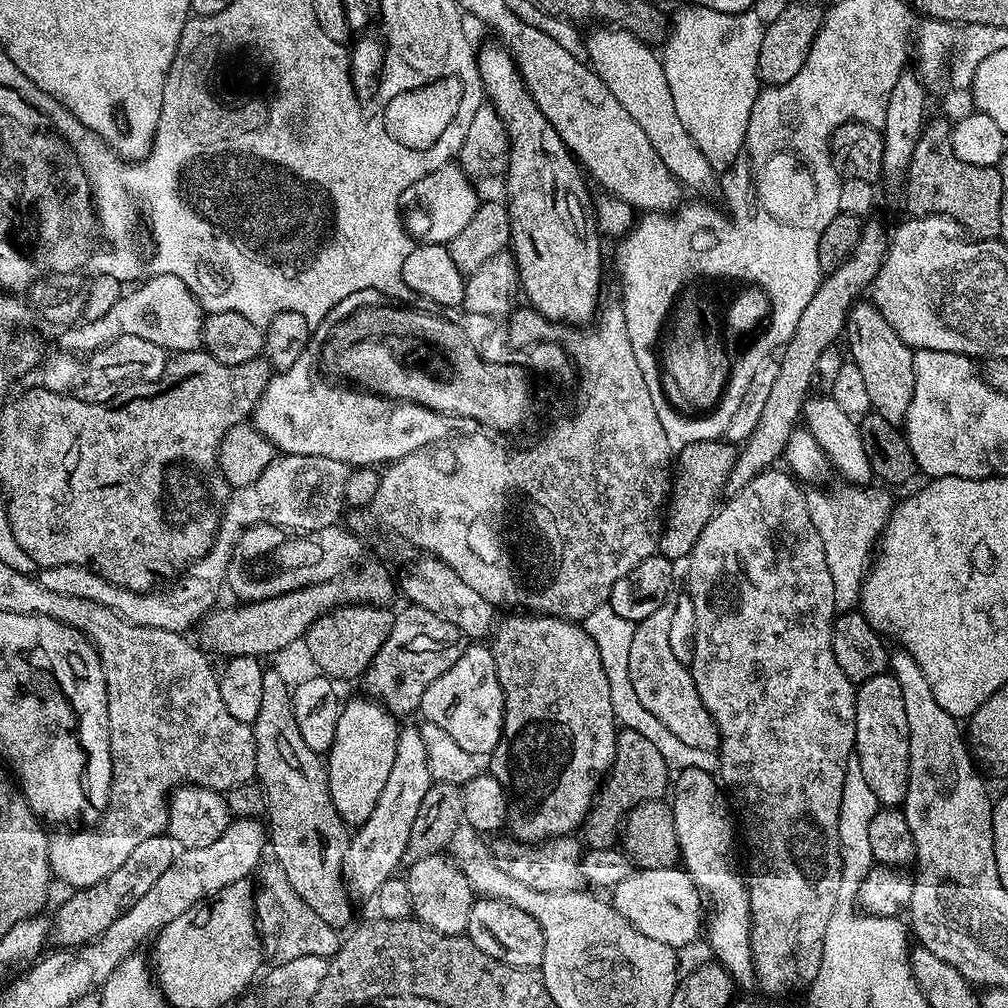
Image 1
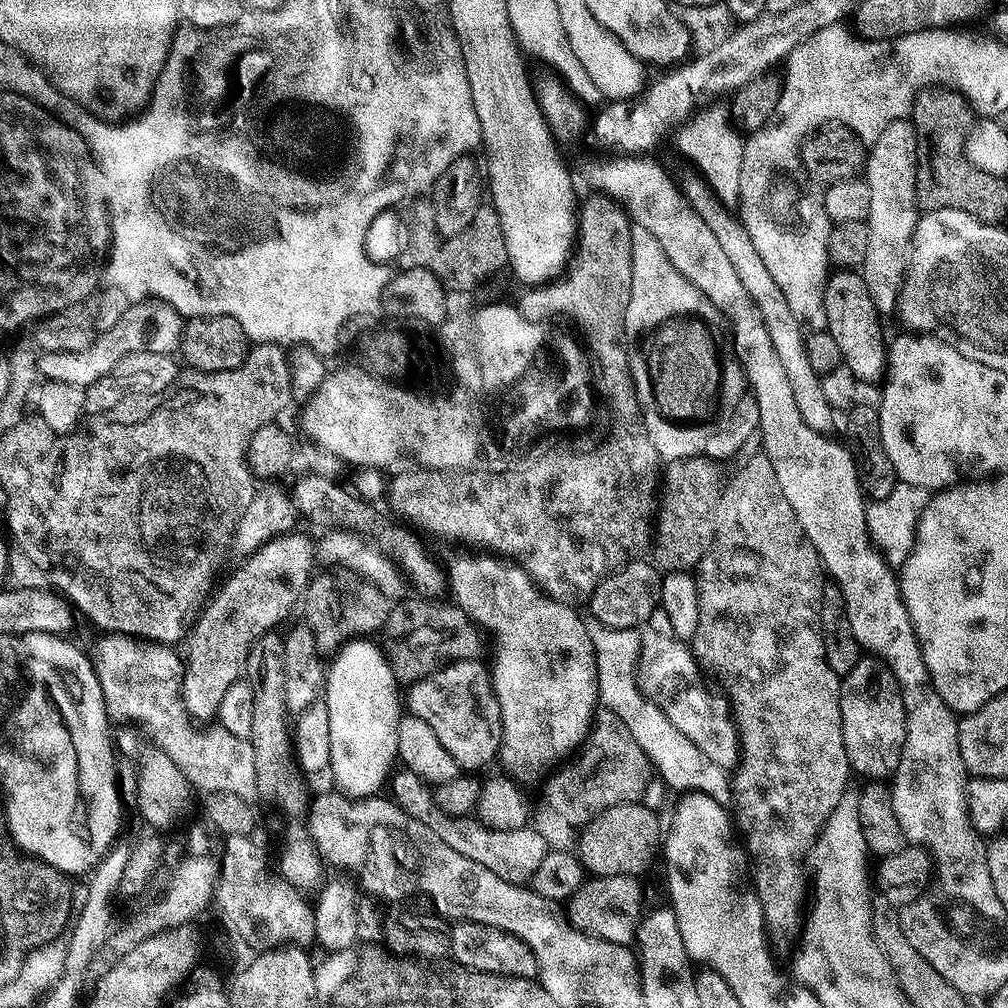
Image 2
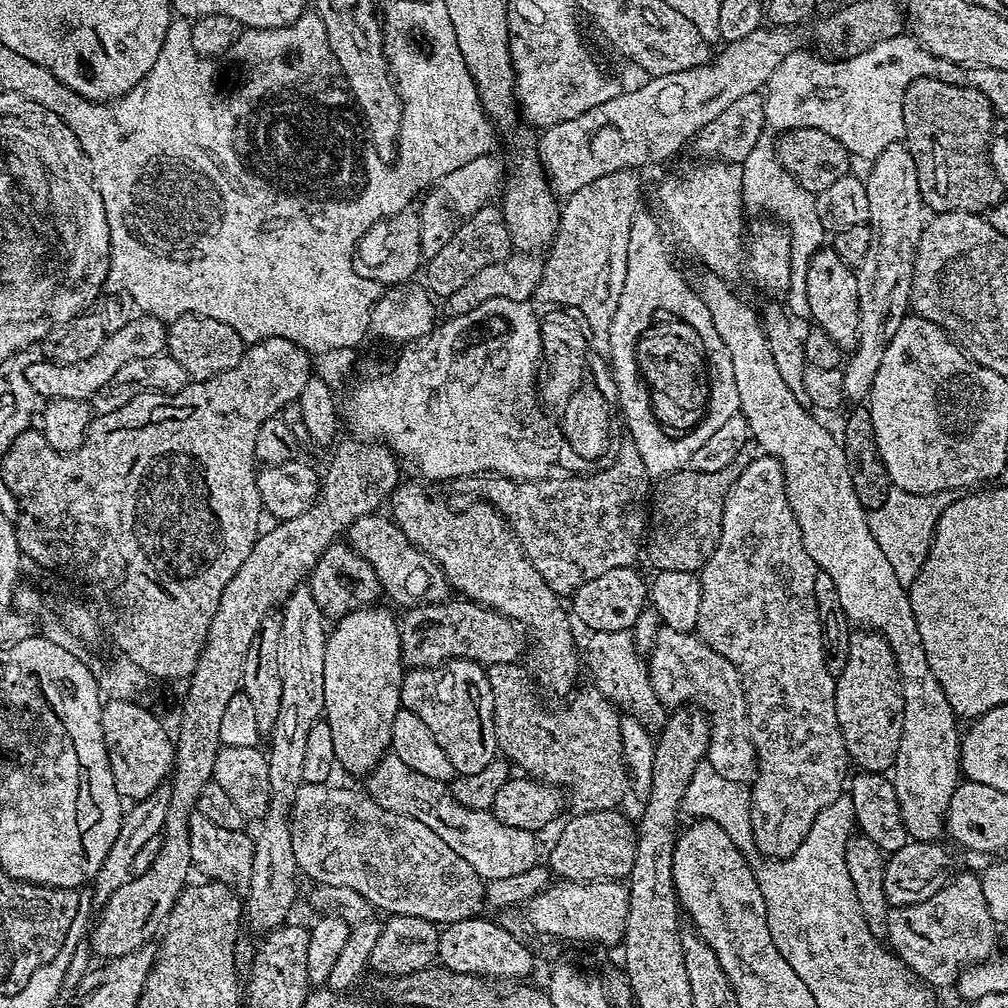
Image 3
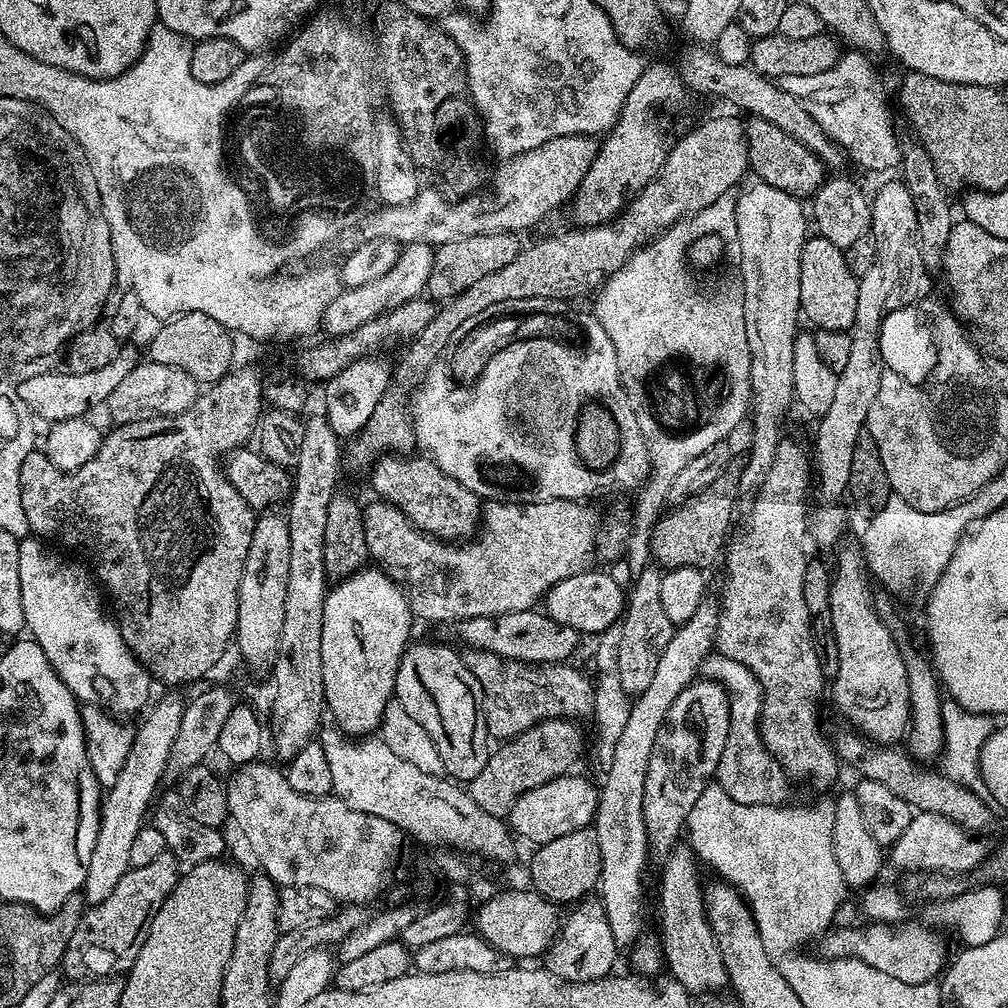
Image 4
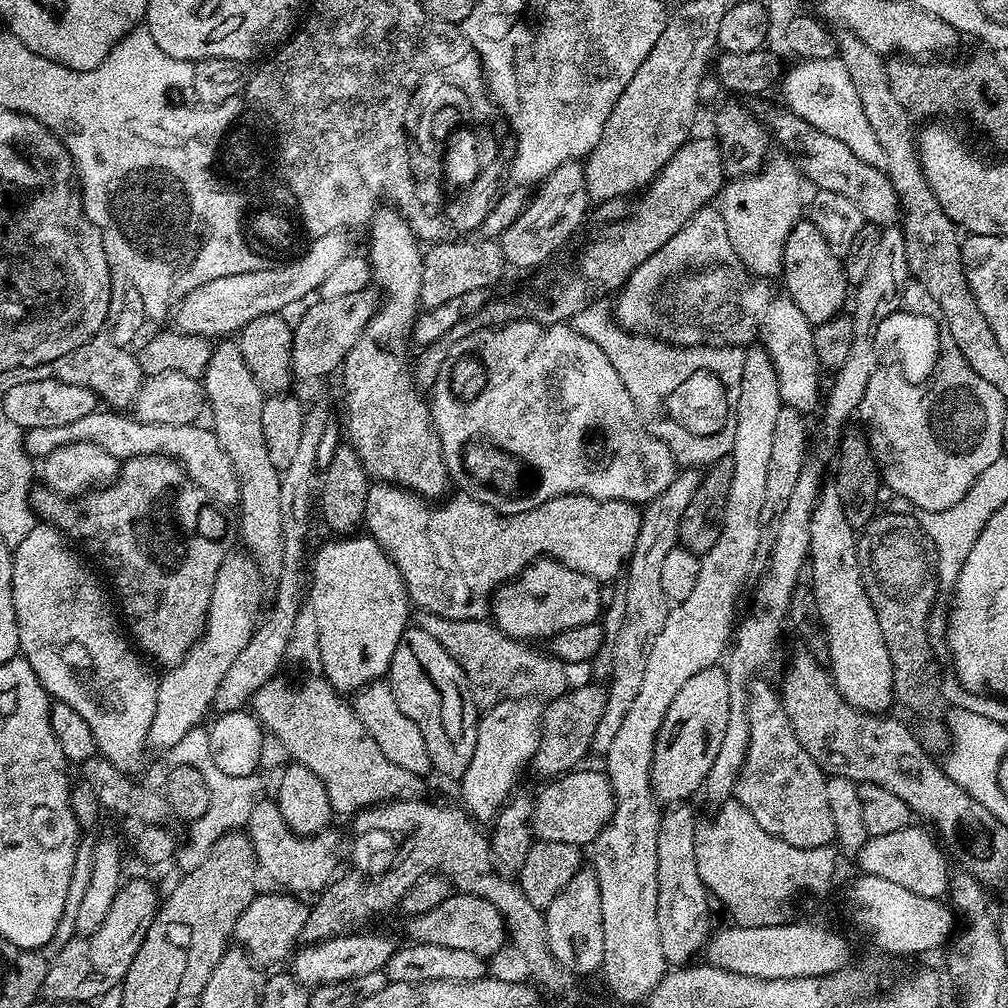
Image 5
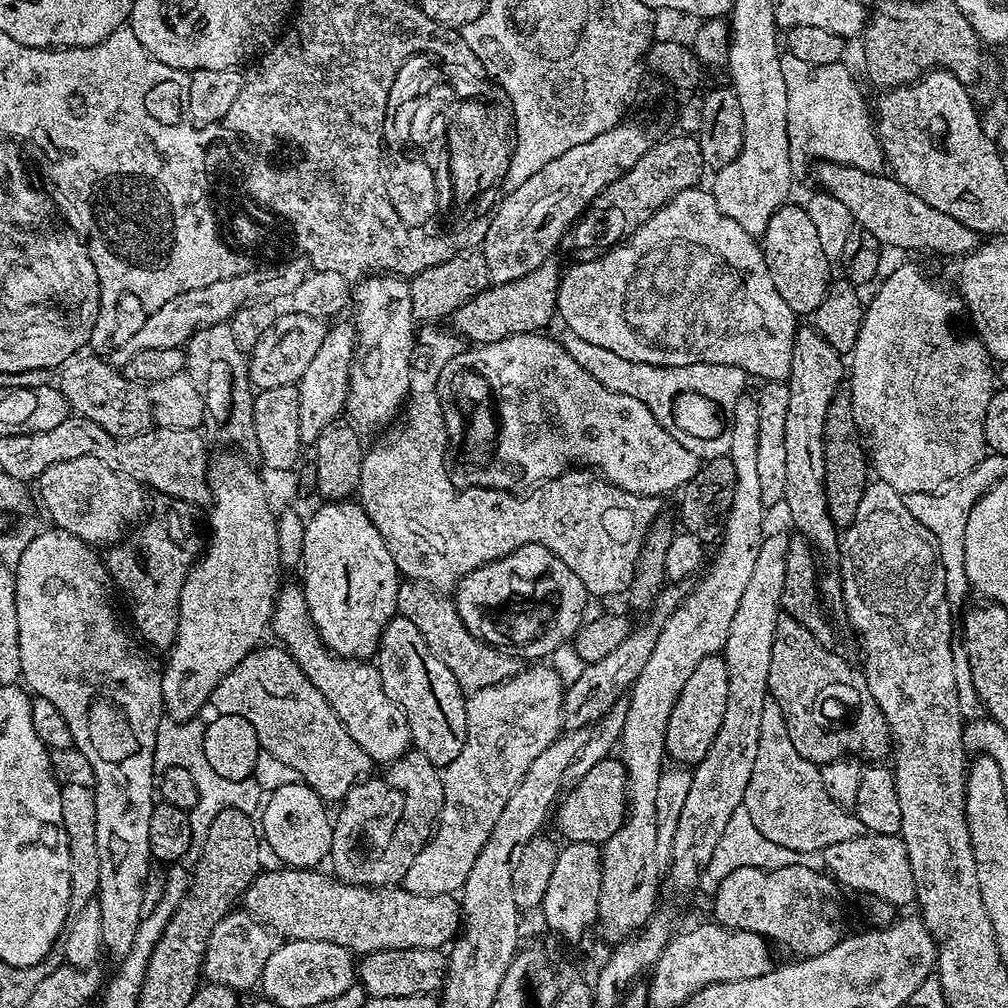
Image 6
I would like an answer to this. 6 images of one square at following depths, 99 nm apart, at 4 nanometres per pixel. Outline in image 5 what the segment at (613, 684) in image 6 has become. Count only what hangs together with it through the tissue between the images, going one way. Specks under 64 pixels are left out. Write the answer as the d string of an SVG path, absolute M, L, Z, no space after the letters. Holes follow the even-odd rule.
M591 682L582 687L569 689L558 699L549 701L542 710L542 745L530 761L531 768L544 776L555 778L575 769L592 747L595 727L605 710L607 689Z

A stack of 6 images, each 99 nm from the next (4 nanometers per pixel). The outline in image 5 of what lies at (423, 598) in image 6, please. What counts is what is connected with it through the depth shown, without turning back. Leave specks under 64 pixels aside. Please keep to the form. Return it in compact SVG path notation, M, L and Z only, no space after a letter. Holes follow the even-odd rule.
M421 611L418 627L426 630L462 666L468 679L468 685L477 705L481 709L493 708L499 700L526 700L535 698L540 702L558 699L568 692L569 685L564 669L564 661L547 651L535 652L535 647L505 636L499 628L487 619L451 620L442 618L437 613Z

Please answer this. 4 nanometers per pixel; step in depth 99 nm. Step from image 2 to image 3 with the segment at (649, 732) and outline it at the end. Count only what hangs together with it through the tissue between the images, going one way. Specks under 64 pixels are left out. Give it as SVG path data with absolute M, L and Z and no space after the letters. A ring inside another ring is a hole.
M631 631L592 632L586 648L586 672L592 675L591 683L625 717L633 716L644 728L659 730L668 721L670 712L654 694L648 666L642 653L636 649L636 640Z

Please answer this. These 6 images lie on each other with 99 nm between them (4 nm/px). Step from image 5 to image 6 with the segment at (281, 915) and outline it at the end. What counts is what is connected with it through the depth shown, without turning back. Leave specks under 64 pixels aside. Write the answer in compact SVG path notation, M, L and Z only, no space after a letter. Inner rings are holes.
M233 910L211 928L207 950L204 952L203 975L207 981L225 985L236 992L257 987L261 972L277 946L278 938L275 933L253 920L248 913Z

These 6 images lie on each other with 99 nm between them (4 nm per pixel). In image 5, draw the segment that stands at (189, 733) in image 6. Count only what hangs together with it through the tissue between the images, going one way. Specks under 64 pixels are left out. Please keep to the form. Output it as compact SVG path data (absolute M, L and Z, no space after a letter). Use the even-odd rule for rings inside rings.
M197 726L194 730L190 730L190 734L185 734L174 747L168 749L166 759L169 760L167 763L172 766L177 764L194 766L198 774L206 778L206 786L210 790L210 807L206 809L206 814L202 814L202 818L193 820L187 825L186 842L183 841L177 849L176 863L178 862L179 871L185 873L194 870L202 859L206 858L210 847L214 846L218 838L228 832L243 829L247 825L248 812L257 799L256 791L260 788L260 780L259 775L256 774L251 776L222 774L222 770L214 766L214 754L210 754L208 728L204 726Z

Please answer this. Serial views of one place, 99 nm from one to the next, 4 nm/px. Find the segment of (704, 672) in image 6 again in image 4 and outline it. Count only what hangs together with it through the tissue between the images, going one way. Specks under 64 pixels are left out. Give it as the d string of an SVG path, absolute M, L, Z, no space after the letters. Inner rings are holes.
M697 678L687 684L674 698L674 706L666 710L666 718L661 722L658 738L654 738L654 746L650 750L650 766L646 770L646 786L642 790L642 818L646 822L648 850L653 857L663 858L681 839L685 831L690 810L694 810L694 802L702 795L709 784L713 783L716 767L722 758L722 750L726 750L726 742L730 734L730 702L726 690L716 680Z

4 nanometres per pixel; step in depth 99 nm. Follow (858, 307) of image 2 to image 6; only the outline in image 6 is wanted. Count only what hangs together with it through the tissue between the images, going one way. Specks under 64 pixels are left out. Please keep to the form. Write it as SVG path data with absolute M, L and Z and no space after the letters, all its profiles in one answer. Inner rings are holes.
M789 202L780 208L768 224L762 237L762 247L770 278L774 278L774 290L782 294L782 302L786 302L786 306L797 314L816 312L828 297L834 275L833 265L826 258L826 250L822 250L818 229L814 222L810 222L807 207L800 205L799 208L795 202Z

